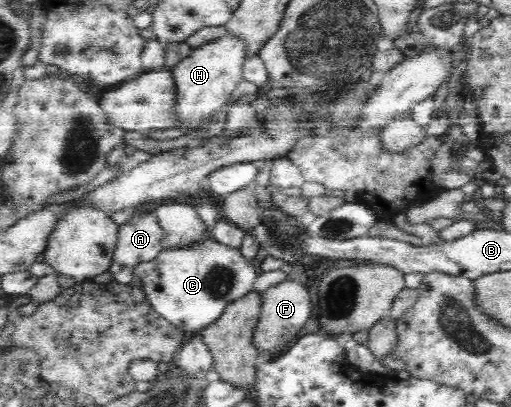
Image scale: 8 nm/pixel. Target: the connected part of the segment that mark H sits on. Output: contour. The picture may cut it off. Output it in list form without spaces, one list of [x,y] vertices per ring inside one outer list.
[[[225,30],[223,34],[193,47],[172,69],[178,86],[178,113],[184,122],[195,122],[201,116],[216,115],[225,110],[234,88],[244,79],[242,70],[248,57],[244,36]]]

